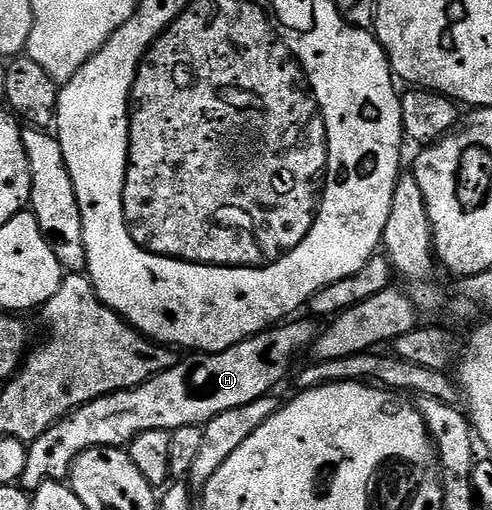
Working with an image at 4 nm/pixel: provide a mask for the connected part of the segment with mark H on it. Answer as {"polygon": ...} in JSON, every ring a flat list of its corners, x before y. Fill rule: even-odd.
{"polygon":[[296,321,277,324,218,354,200,352,195,356,185,357,188,358,185,362,184,359,177,361,174,368,156,374,143,386,136,386,133,390,119,390,113,394,95,398,92,402,81,406,71,416,63,418,61,422,55,422,45,434,38,436,38,440,34,440,28,446,28,459,22,479,23,489,35,492,42,484,67,479,72,473,72,465,77,456,95,446,124,448,142,432,154,432,155,430,171,432,183,426,203,426,214,416,218,416,230,408,242,408,242,404,250,404,250,400,258,400,262,396,272,394,275,386,287,376,288,369,292,366,292,357,303,346,311,347,318,333,315,321,312,321,313,323]]}

